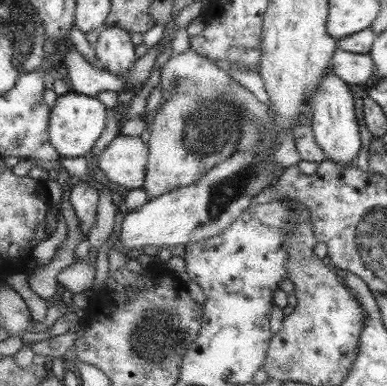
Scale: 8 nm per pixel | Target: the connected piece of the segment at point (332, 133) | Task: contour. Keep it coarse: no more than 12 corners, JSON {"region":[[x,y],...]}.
{"region":[[334,70],[312,98],[320,148],[340,166],[362,150],[354,94]]}

